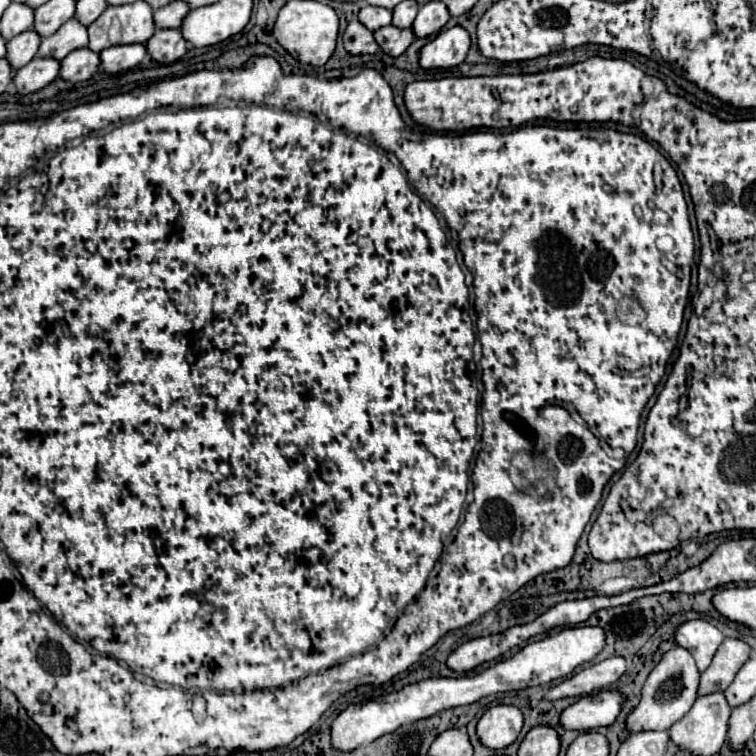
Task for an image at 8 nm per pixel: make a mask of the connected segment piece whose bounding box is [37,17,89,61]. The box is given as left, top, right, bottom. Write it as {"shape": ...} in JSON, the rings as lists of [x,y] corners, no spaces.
{"shape":[[[75,17],[69,19],[67,23],[61,25],[61,29],[57,29],[57,33],[53,33],[51,37],[45,37],[39,45],[39,55],[41,57],[51,57],[61,61],[67,53],[79,49],[79,47],[87,47],[89,37],[87,37],[87,27],[83,27]]]}

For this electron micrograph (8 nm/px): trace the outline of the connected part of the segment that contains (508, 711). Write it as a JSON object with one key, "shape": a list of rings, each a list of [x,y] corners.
{"shape":[[[495,705],[483,713],[477,723],[477,737],[481,745],[501,751],[509,747],[521,733],[523,715],[517,707]]]}

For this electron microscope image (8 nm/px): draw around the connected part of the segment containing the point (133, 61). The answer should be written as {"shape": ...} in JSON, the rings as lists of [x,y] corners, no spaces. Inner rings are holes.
{"shape":[[[115,45],[109,49],[103,49],[99,53],[101,57],[101,69],[105,73],[121,73],[127,69],[133,69],[143,61],[147,55],[145,45]]]}

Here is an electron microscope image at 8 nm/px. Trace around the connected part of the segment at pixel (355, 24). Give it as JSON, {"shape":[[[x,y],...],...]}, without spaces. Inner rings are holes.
{"shape":[[[353,19],[347,25],[347,29],[343,33],[343,43],[345,43],[347,53],[351,53],[351,55],[367,55],[367,53],[379,51],[377,43],[373,39],[373,33],[365,25],[361,25],[357,19]]]}

